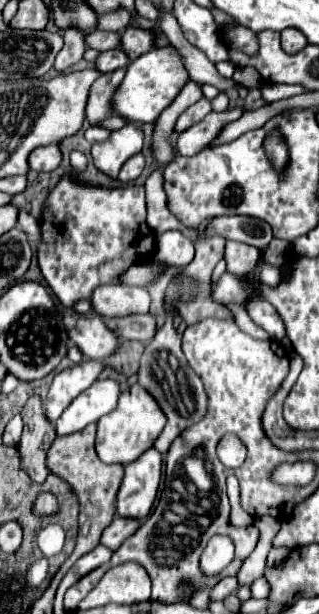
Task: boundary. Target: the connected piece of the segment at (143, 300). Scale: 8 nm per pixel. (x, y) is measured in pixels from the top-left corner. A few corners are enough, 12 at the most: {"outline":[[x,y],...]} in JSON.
{"outline":[[101,287],[91,295],[101,317],[149,313],[141,287]]}

